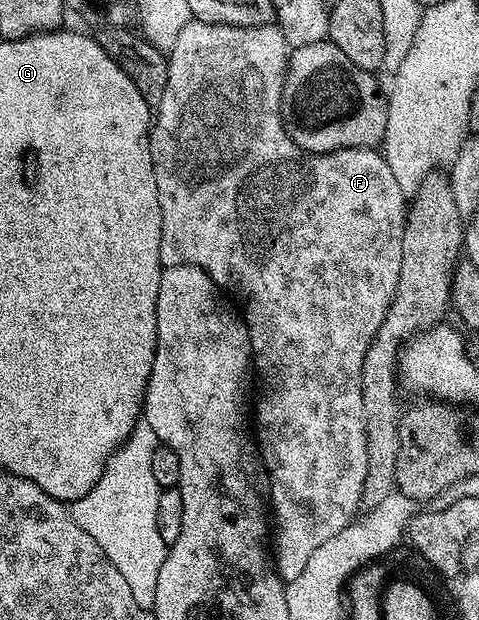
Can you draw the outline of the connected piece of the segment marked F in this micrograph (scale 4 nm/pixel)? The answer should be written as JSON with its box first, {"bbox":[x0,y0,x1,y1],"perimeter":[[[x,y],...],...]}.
{"bbox":[149,22,408,584],"perimeter":[[[189,22],[185,29],[181,29],[177,37],[177,45],[167,55],[167,68],[169,77],[165,81],[165,93],[161,93],[161,105],[154,112],[153,122],[149,128],[151,136],[151,156],[153,157],[153,173],[157,177],[157,201],[161,201],[161,261],[164,267],[173,265],[197,265],[209,273],[209,277],[228,296],[236,295],[239,298],[238,306],[241,308],[241,318],[247,325],[247,332],[251,335],[251,354],[253,356],[253,371],[257,376],[257,398],[253,403],[253,434],[257,440],[257,446],[263,465],[267,469],[269,480],[269,507],[273,512],[273,558],[275,570],[279,572],[284,584],[292,583],[301,573],[305,573],[305,565],[309,565],[309,557],[325,541],[330,541],[341,529],[345,529],[360,514],[363,501],[363,486],[369,469],[369,453],[367,452],[367,434],[365,433],[365,421],[363,420],[363,402],[361,401],[361,365],[365,365],[365,353],[377,337],[377,329],[381,329],[381,321],[385,321],[385,315],[389,313],[389,307],[397,293],[397,281],[401,277],[401,253],[403,252],[403,234],[407,224],[408,196],[397,185],[397,177],[393,177],[393,169],[389,169],[386,159],[378,150],[365,147],[350,147],[340,151],[329,153],[313,153],[301,149],[289,137],[289,133],[283,127],[283,114],[281,113],[281,101],[283,100],[283,86],[287,76],[287,61],[289,58],[289,44],[278,26],[268,25],[265,27],[238,27],[237,25],[221,25],[220,23],[197,23]]]}

